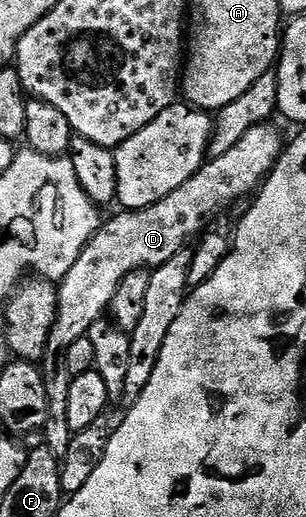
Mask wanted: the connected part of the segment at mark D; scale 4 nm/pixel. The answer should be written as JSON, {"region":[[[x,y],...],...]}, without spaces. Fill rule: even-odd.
{"region":[[[268,122],[253,126],[253,130],[244,134],[241,142],[237,142],[237,146],[232,146],[226,154],[212,155],[199,172],[193,174],[185,186],[173,190],[169,198],[161,198],[161,202],[148,208],[124,209],[108,223],[102,223],[93,239],[78,255],[69,274],[59,282],[57,318],[46,344],[41,370],[49,398],[48,421],[43,429],[44,443],[60,460],[65,456],[73,435],[68,426],[71,376],[61,370],[62,358],[69,346],[87,335],[92,325],[102,319],[111,305],[117,286],[128,274],[143,268],[154,270],[169,262],[173,254],[184,251],[187,243],[191,239],[194,241],[204,231],[203,223],[206,220],[213,219],[218,212],[225,211],[238,200],[246,201],[262,185],[275,169],[275,163],[285,147],[285,139],[273,125]]]}

